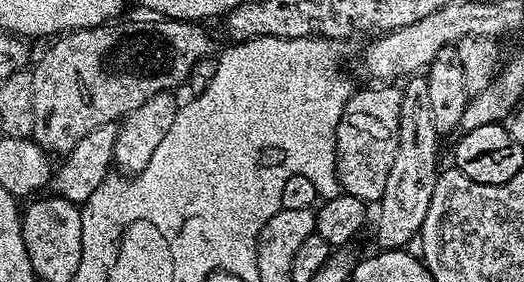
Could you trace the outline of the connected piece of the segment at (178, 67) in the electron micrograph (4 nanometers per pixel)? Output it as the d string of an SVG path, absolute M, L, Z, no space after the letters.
M169 18L126 20L97 24L94 28L79 28L59 35L54 44L32 68L34 93L32 106L36 110L32 139L48 154L67 154L86 134L98 126L121 121L132 110L144 106L148 98L161 92L178 90L190 79L192 66L200 58L211 55L210 36L198 22L183 22Z

